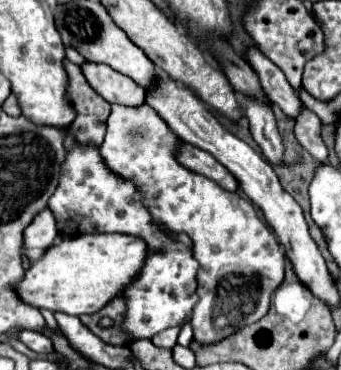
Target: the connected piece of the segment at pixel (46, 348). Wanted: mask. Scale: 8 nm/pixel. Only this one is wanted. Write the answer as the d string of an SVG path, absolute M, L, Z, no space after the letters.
M19 331L17 337L19 337L21 343L25 343L35 353L55 353L53 343L45 335L39 335L39 333L33 333L33 331Z

